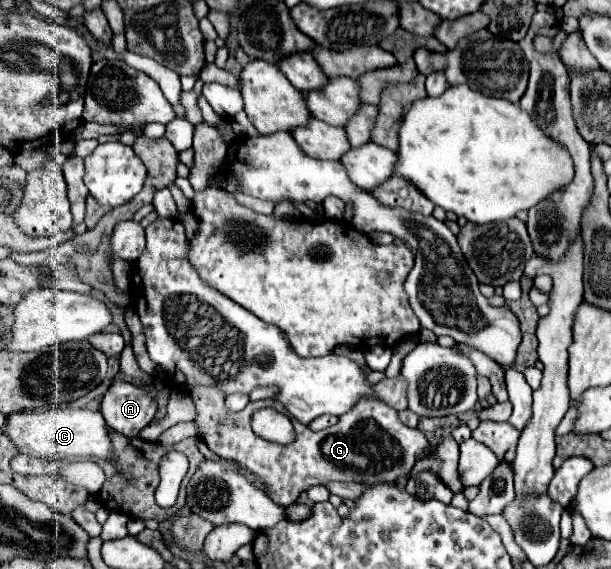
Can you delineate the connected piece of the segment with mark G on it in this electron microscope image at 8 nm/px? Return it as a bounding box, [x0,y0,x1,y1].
[188,386,430,508]

